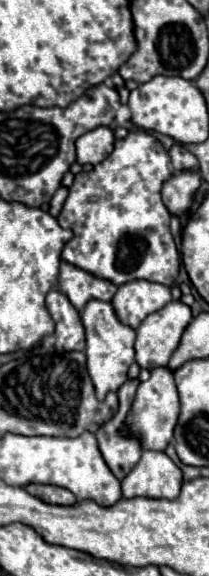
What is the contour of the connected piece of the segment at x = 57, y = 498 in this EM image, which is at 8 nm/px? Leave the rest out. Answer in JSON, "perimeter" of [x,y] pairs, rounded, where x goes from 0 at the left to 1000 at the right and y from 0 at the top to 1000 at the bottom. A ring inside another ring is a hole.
{"perimeter":[[[144,839],[144,842],[124,842],[124,852],[191,863],[220,873],[249,873],[249,877],[354,877],[364,873],[364,863],[325,849],[297,849],[268,842]]]}

